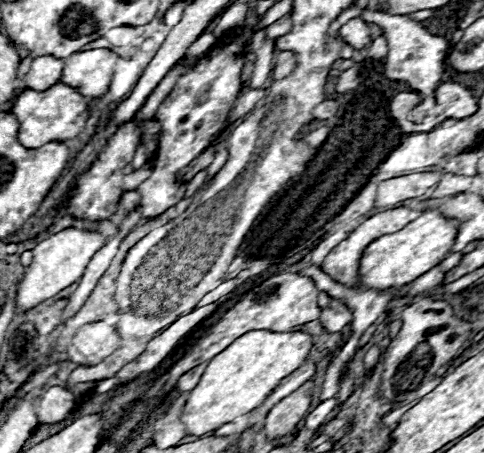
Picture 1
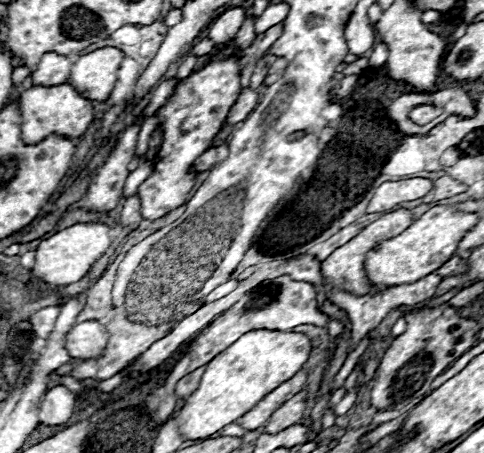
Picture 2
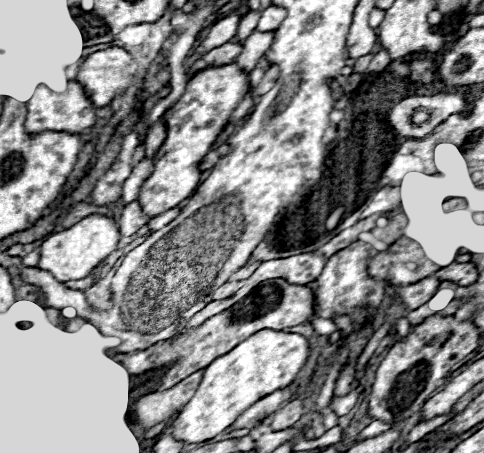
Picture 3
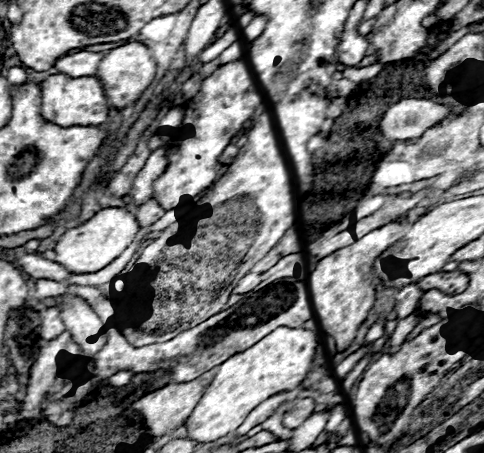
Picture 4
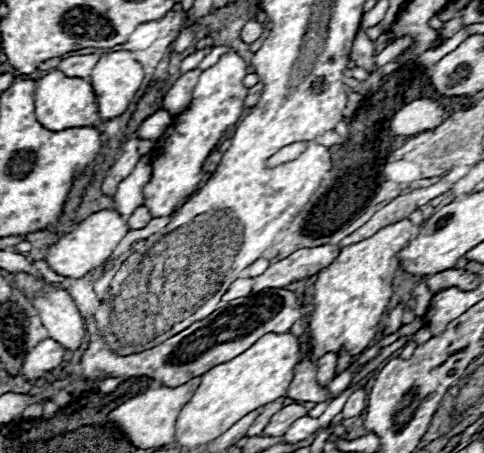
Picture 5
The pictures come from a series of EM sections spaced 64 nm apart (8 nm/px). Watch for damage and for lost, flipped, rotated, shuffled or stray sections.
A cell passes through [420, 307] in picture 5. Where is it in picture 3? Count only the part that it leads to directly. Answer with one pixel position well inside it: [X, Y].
[414, 296]

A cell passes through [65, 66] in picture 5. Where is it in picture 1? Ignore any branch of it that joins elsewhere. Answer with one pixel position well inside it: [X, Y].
[45, 71]

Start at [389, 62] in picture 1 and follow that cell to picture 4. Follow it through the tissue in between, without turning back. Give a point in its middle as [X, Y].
[398, 35]

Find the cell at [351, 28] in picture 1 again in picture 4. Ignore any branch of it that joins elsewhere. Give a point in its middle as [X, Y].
[353, 47]

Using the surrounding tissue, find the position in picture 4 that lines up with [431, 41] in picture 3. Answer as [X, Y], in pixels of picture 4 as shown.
[422, 44]

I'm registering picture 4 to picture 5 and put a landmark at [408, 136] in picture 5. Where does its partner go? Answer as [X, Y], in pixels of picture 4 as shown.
[399, 139]

